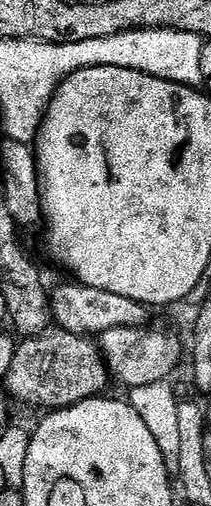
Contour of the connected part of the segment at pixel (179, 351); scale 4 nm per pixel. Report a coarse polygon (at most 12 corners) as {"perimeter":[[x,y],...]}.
{"perimeter":[[144,324],[98,339],[124,388],[168,381],[185,358],[177,335]]}

